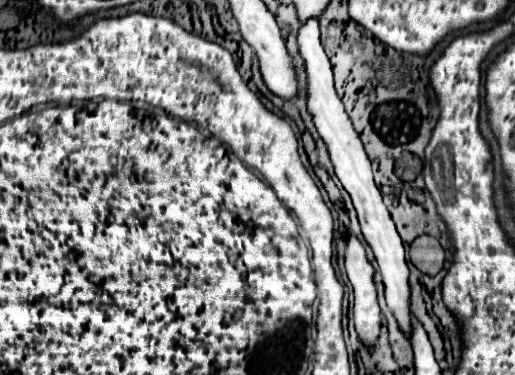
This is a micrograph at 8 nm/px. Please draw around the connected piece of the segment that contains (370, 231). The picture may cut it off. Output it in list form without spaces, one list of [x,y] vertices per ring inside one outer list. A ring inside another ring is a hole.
[[[306,22],[300,26],[298,32],[298,46],[300,46],[300,54],[306,60],[306,74],[308,74],[308,110],[314,118],[316,130],[320,132],[320,136],[324,138],[336,176],[342,182],[344,190],[350,194],[354,208],[358,212],[358,222],[362,226],[362,234],[364,240],[368,242],[368,246],[372,248],[380,272],[382,272],[382,280],[386,286],[386,302],[392,308],[400,328],[404,330],[404,334],[410,338],[410,286],[408,286],[408,266],[404,260],[404,246],[402,240],[396,232],[396,226],[390,218],[388,208],[382,202],[382,194],[378,190],[378,186],[374,184],[372,178],[372,168],[370,168],[370,160],[366,156],[366,150],[362,146],[362,140],[358,136],[358,132],[354,130],[342,100],[336,94],[334,82],[332,82],[332,66],[328,56],[324,54],[324,48],[320,44],[320,30],[318,30],[318,22]]]

